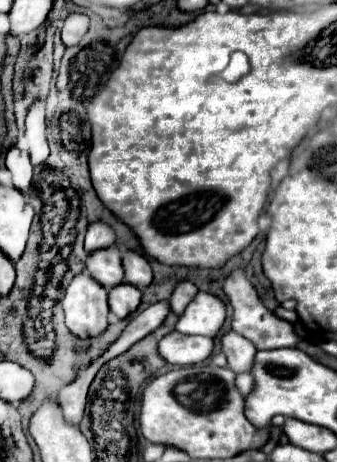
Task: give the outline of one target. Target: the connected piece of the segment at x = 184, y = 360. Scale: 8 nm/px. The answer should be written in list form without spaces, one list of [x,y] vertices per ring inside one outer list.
[[[172,331],[160,341],[160,355],[180,367],[196,365],[206,361],[214,351],[214,339],[210,337],[198,337],[198,335],[184,335],[178,331]]]

